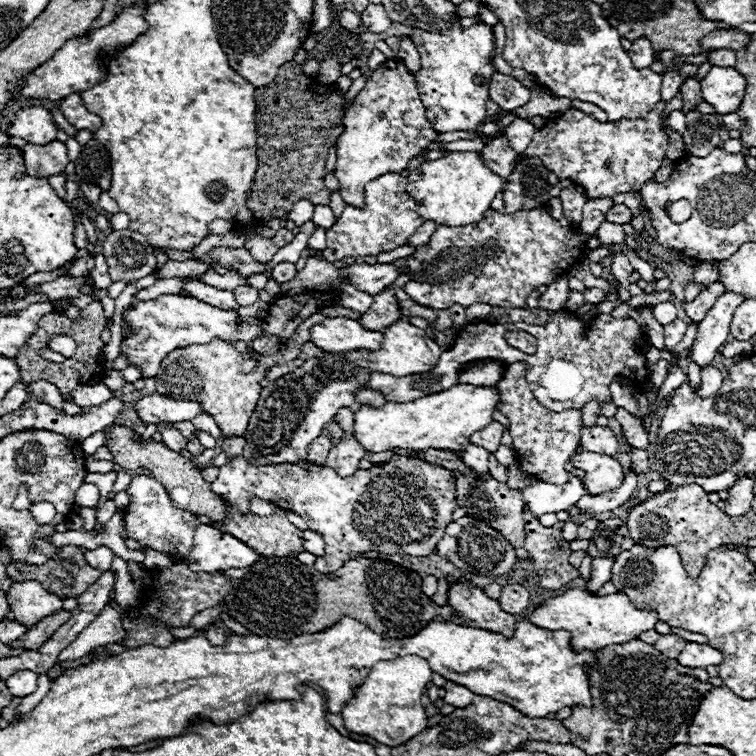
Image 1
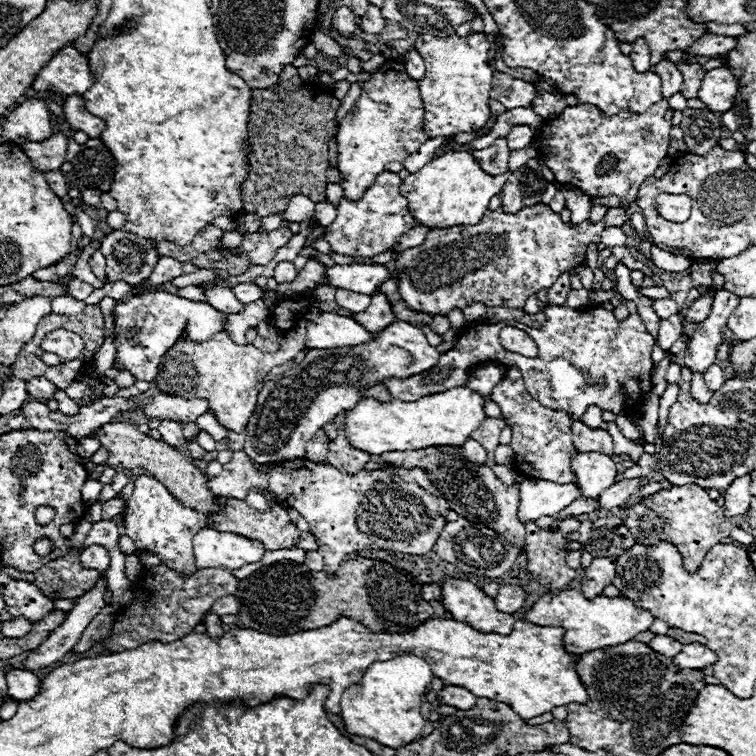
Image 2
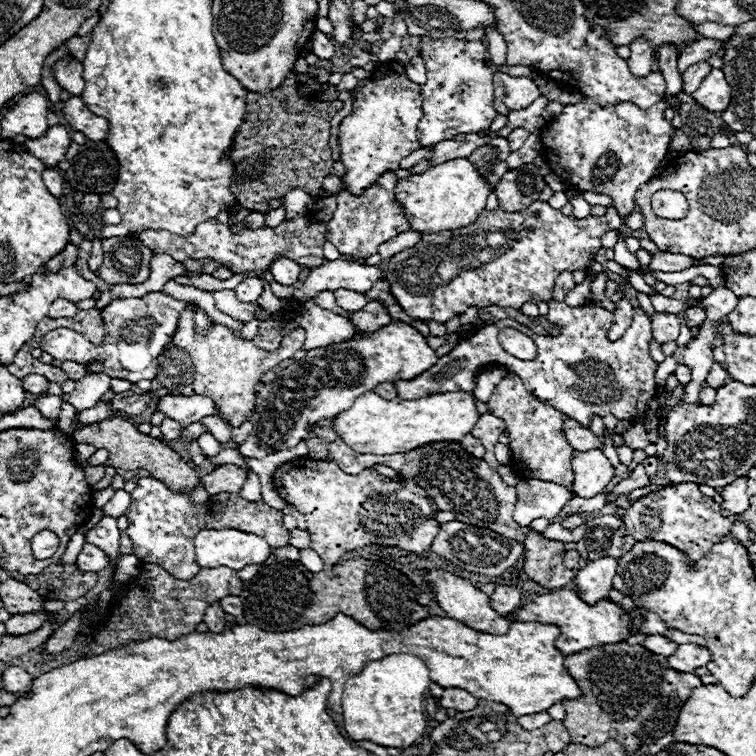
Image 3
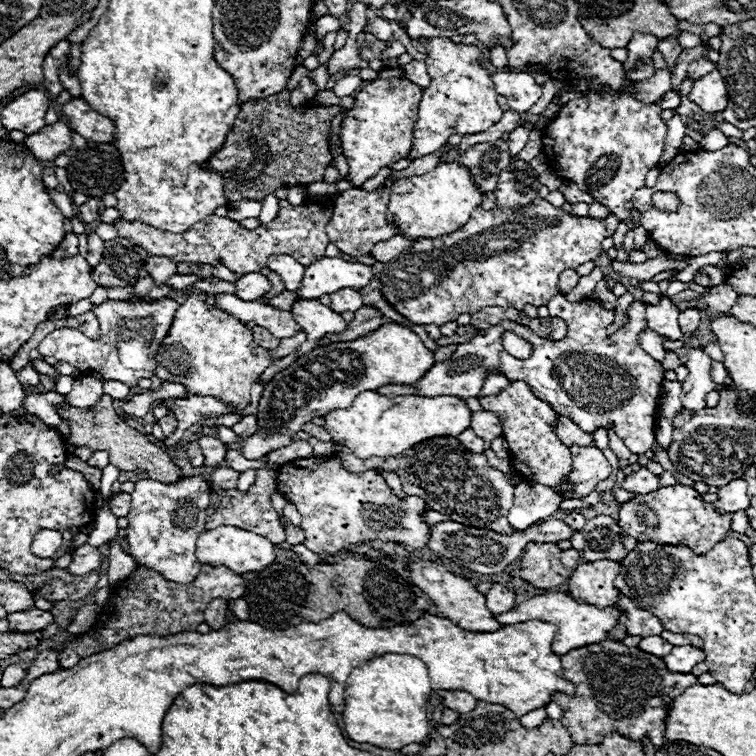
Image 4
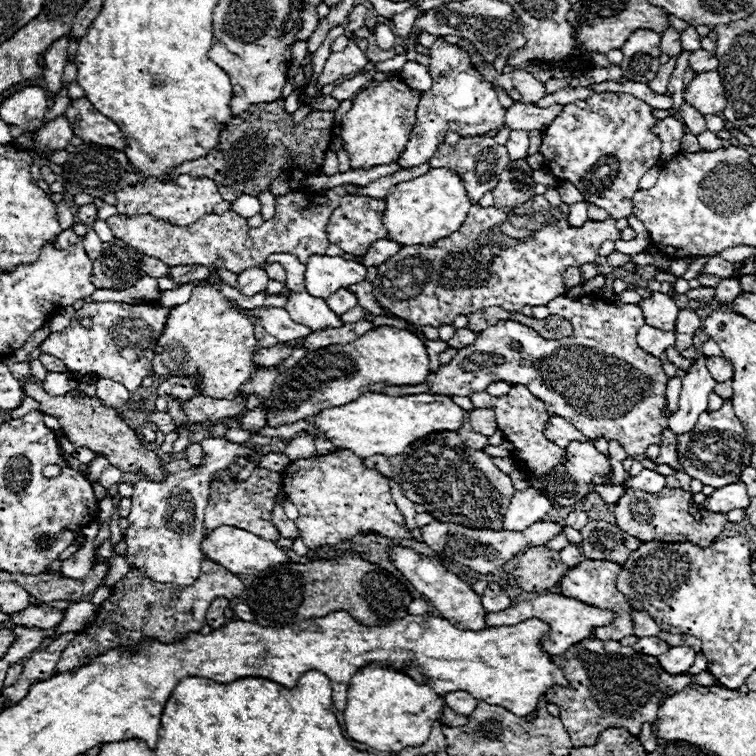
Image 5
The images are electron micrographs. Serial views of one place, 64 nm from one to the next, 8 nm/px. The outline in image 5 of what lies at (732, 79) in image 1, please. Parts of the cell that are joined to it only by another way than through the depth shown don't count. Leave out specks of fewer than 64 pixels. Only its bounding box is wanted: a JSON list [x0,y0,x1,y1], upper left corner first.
[684,70,726,114]

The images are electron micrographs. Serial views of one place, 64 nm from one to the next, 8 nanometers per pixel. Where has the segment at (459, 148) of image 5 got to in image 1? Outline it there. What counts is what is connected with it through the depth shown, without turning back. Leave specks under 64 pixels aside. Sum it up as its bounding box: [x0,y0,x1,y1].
[482,136,518,180]

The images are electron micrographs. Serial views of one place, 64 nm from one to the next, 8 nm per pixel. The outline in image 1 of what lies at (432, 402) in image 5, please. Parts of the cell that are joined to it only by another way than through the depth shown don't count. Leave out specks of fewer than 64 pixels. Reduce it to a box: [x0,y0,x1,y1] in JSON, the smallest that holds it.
[354,384,500,452]

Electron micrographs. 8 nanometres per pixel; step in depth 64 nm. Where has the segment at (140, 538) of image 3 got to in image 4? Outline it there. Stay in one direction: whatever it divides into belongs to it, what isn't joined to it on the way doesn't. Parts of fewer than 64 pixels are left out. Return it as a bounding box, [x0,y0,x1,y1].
[126,476,210,582]

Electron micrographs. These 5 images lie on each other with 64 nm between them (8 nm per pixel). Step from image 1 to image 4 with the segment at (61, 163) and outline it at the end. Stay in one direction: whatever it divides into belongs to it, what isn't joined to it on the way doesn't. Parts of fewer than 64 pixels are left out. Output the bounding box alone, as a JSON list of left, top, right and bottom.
[24,122,72,162]

